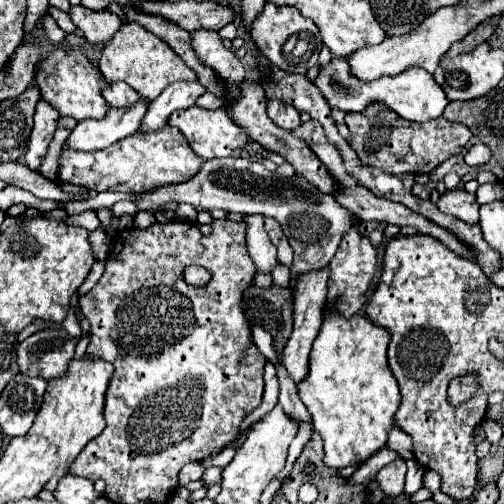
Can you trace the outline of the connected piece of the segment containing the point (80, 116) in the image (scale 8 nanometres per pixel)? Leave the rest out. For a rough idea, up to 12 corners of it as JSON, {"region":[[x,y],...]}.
{"region":[[77,49],[37,67],[41,97],[61,117],[103,119],[141,95],[107,85]]}

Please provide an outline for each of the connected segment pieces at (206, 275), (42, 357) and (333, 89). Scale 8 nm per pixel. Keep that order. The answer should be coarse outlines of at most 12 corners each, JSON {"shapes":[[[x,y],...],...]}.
{"shapes":[[[187,267],[185,281],[205,285],[211,273],[203,267]],[[55,329],[17,347],[23,375],[55,379],[67,369],[75,341]],[[345,59],[313,83],[345,113],[387,105],[409,121],[441,117],[449,103],[421,67],[361,81]]]}

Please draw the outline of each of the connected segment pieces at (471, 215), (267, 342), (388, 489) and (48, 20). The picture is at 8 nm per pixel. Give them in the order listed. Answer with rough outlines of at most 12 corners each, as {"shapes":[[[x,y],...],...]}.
{"shapes":[[[447,191],[437,207],[469,225],[479,221],[475,195]],[[251,324],[257,348],[274,365],[278,358],[271,334]],[[405,461],[385,465],[377,489],[395,499],[403,493]],[[51,15],[43,19],[43,31],[51,43],[65,37]]]}

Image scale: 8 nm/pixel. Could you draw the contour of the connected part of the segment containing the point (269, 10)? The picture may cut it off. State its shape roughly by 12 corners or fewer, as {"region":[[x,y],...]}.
{"region":[[265,3],[251,37],[275,67],[287,71],[283,45],[319,29],[295,7]]}

